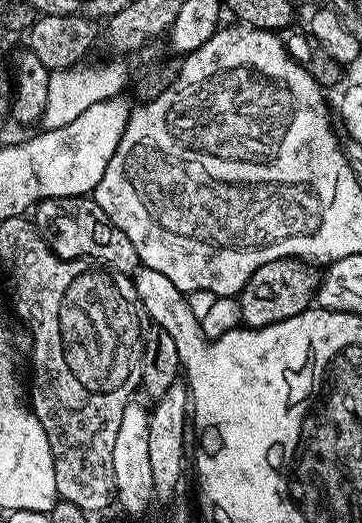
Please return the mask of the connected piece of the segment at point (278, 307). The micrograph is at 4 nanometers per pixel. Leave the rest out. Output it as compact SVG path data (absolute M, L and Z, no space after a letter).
M280 258L271 260L271 264L263 264L263 268L256 270L241 289L241 322L249 328L270 326L310 309L319 281L318 271L313 270L316 269L310 263L295 258Z

